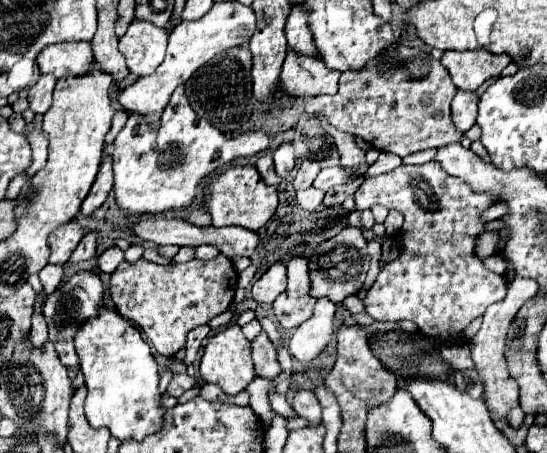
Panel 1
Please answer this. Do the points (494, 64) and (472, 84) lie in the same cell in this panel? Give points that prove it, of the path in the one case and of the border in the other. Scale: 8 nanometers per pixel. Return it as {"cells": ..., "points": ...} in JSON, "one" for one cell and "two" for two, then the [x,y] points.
{"cells":"one","points":[[483,71]]}

